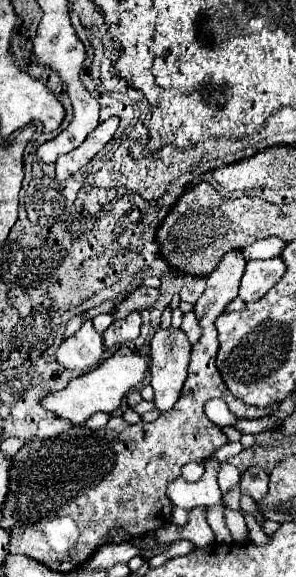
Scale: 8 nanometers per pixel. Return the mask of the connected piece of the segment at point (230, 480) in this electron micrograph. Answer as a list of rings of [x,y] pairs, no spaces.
[[[222,462],[222,466],[220,466],[220,474],[218,474],[218,485],[221,492],[228,492],[231,488],[237,485],[242,476],[242,472],[236,468],[236,466],[232,466],[232,464],[228,464],[228,462]]]

